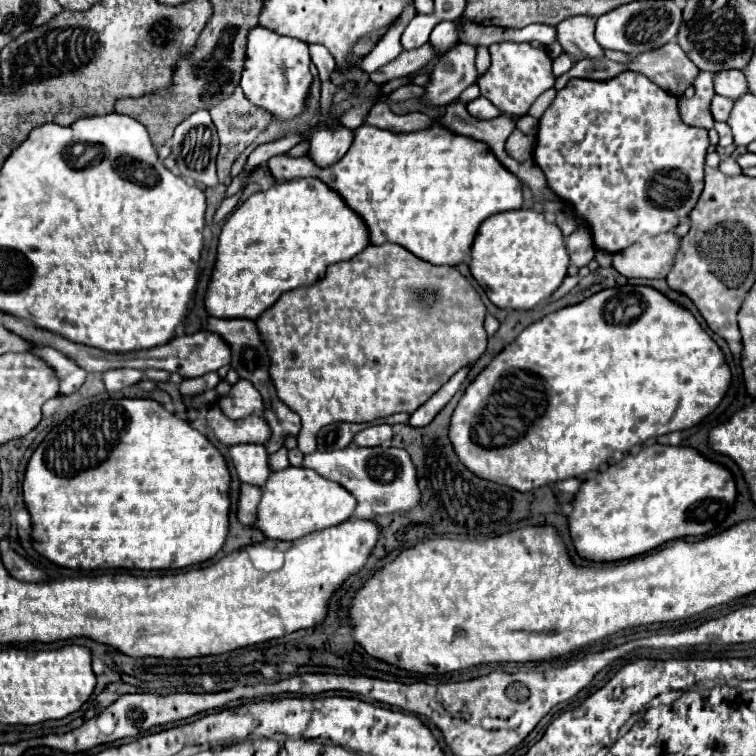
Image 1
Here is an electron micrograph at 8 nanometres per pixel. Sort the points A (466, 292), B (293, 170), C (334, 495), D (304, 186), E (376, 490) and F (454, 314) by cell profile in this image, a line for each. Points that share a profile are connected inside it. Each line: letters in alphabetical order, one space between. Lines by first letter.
A F
B
C
D
E

